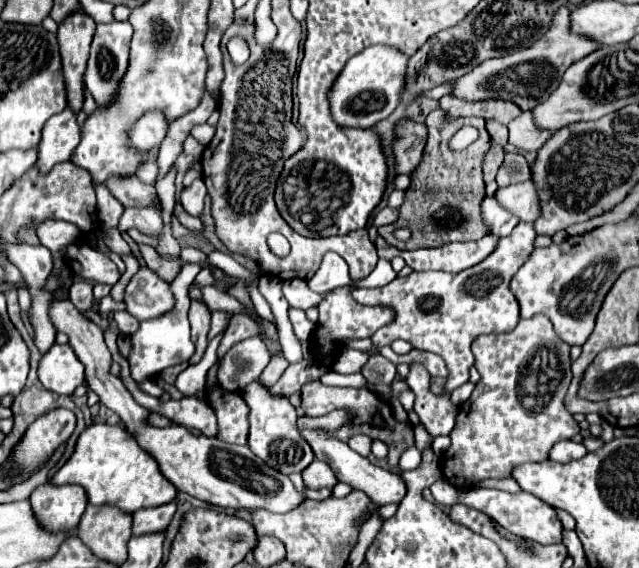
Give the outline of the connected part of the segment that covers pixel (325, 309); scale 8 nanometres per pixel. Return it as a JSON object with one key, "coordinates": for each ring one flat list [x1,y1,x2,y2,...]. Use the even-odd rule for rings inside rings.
{"coordinates":[[338,287,333,293,325,299,325,303,319,305,319,321,317,321,317,329,311,337,311,347,313,347,313,355,315,359,323,365,323,367,331,367,337,355,337,349,343,345,343,341,351,341,351,339,367,339,371,337,377,329,385,327,387,323,393,321,393,311,389,307,369,307,369,305,361,305,351,297,351,291,354,287]]}

